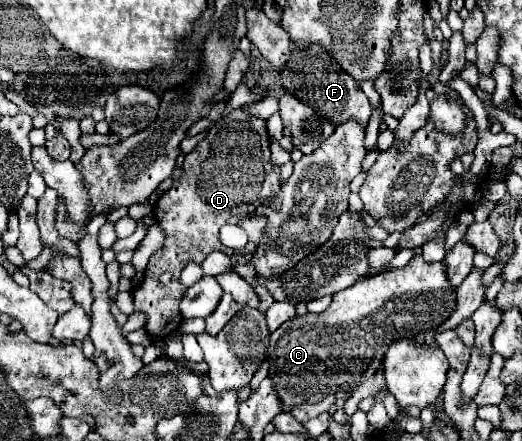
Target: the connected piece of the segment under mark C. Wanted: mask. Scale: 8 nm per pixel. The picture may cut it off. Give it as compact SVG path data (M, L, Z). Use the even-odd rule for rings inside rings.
M422 254L402 268L390 268L366 276L332 296L328 310L304 314L284 322L270 334L270 372L284 412L298 404L314 404L324 396L350 392L368 380L396 338L422 336L436 330L456 310L456 288L452 288L446 262L426 262Z

